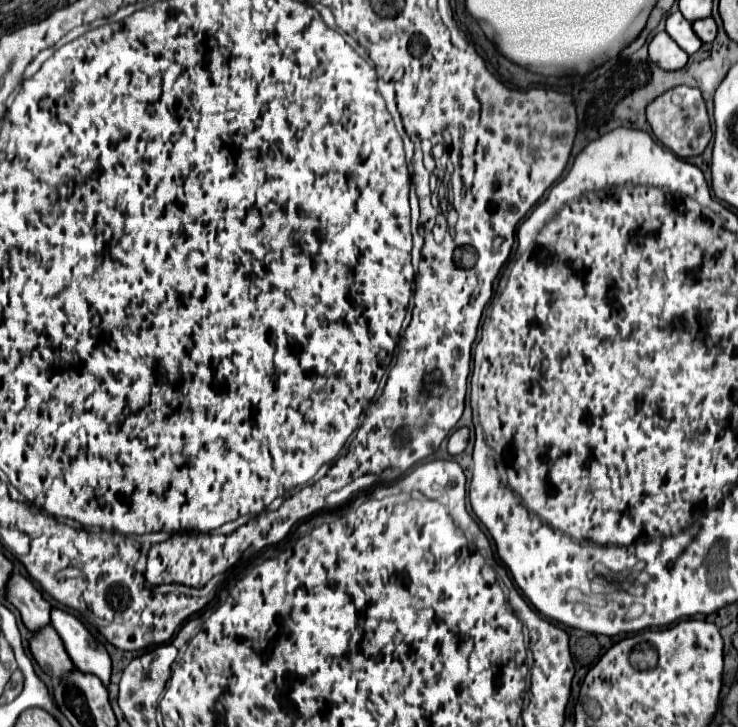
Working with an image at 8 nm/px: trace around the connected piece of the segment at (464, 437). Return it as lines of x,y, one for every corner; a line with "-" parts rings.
466,426
458,428
458,430
450,436
450,440
448,440
448,452
450,452
450,454
460,454
460,452
464,452
464,448
468,446
468,438
470,438
470,430
468,430

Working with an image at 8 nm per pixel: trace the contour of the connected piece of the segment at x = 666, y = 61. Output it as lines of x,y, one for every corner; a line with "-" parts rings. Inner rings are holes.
658,32
652,38
648,54
654,64
662,66
662,70
680,70
688,62
688,54
666,32

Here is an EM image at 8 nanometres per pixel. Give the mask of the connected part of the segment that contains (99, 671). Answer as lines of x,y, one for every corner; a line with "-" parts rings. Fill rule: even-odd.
54,608
52,626
60,634
74,666
78,670
82,670
82,674
98,676
102,680
102,684
108,686
110,674
112,674
110,656
108,656
106,648
100,642
96,642
96,638
84,628
84,624
76,616

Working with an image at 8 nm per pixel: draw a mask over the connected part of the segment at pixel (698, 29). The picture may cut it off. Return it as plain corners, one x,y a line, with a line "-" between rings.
714,18
696,20
696,22
692,22
692,28
694,28
696,36
698,36
702,42
712,42
712,40
716,38
716,22
714,22

